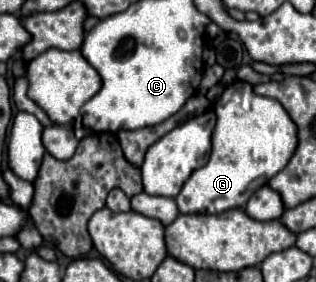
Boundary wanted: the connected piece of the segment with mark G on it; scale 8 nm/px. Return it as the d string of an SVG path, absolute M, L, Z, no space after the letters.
M234 81L230 87L224 89L222 97L216 103L216 127L212 133L212 153L206 167L196 169L190 179L184 183L182 191L176 197L180 213L224 213L234 207L244 207L252 193L266 185L276 171L284 169L284 163L296 151L296 127L292 127L292 119L276 99L260 97L252 93L252 85L244 81Z

